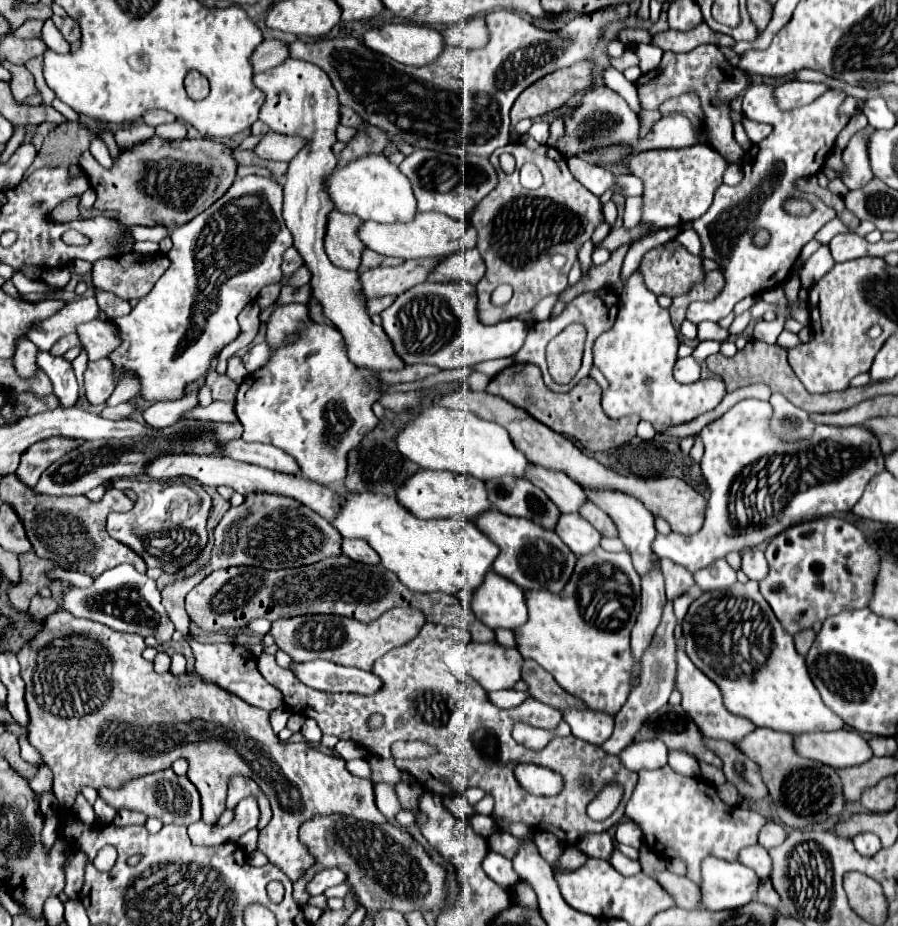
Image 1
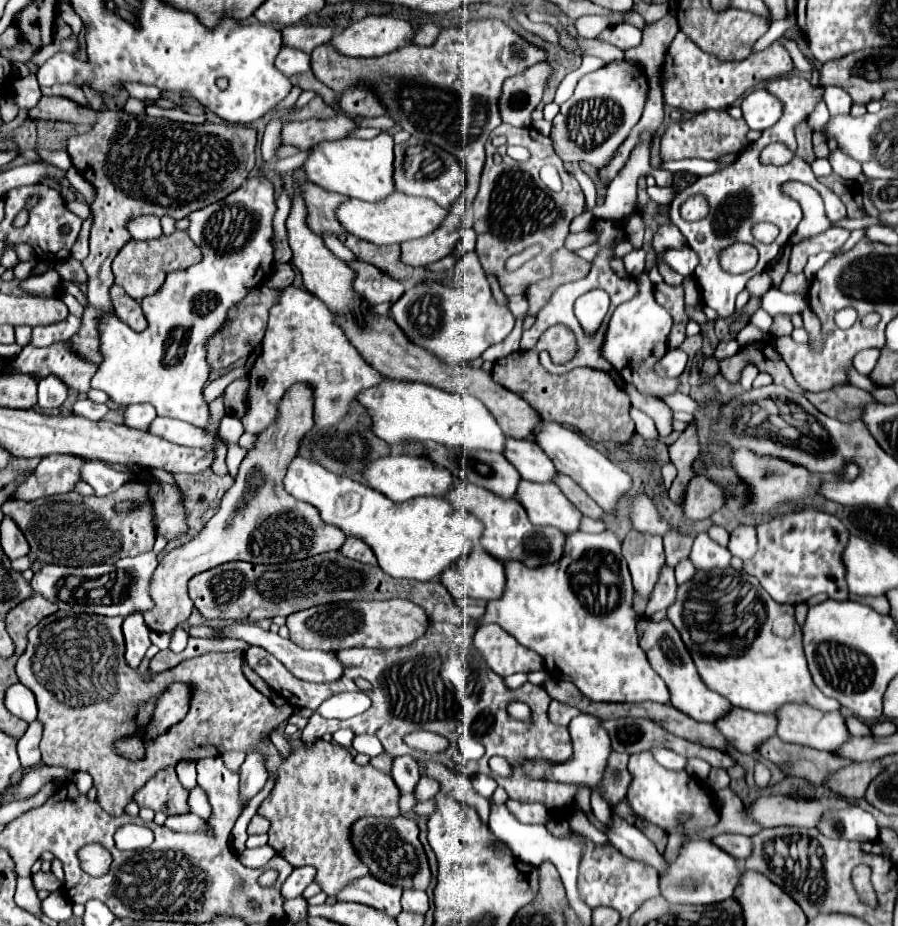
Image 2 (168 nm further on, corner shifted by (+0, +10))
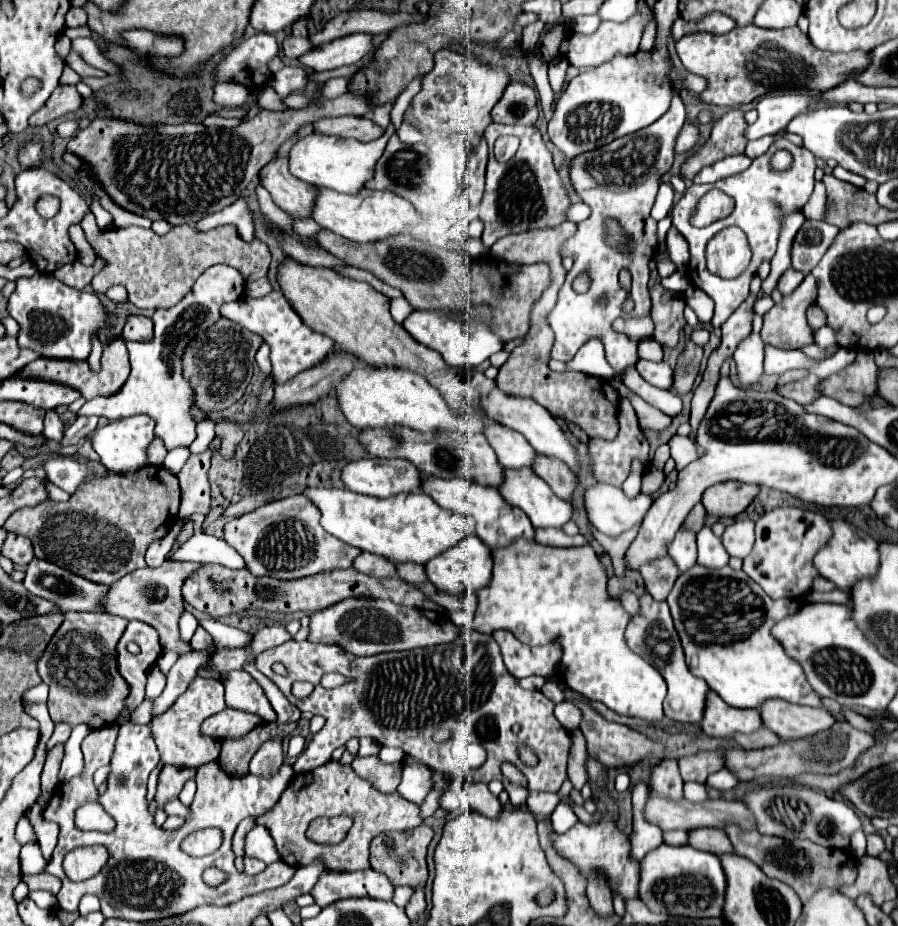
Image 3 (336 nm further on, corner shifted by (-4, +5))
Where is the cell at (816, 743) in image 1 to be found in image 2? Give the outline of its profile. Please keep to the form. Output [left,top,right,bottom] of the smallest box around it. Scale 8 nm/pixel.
[775,703,849,751]

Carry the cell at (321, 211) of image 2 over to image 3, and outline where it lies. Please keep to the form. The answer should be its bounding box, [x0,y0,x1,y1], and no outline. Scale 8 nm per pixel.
[259,158,319,218]

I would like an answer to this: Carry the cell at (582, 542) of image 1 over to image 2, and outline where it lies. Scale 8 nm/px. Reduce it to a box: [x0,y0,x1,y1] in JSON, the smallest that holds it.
[515,481,581,533]

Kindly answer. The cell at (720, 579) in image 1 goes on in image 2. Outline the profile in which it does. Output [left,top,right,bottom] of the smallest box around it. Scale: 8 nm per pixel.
[689,533,731,569]

